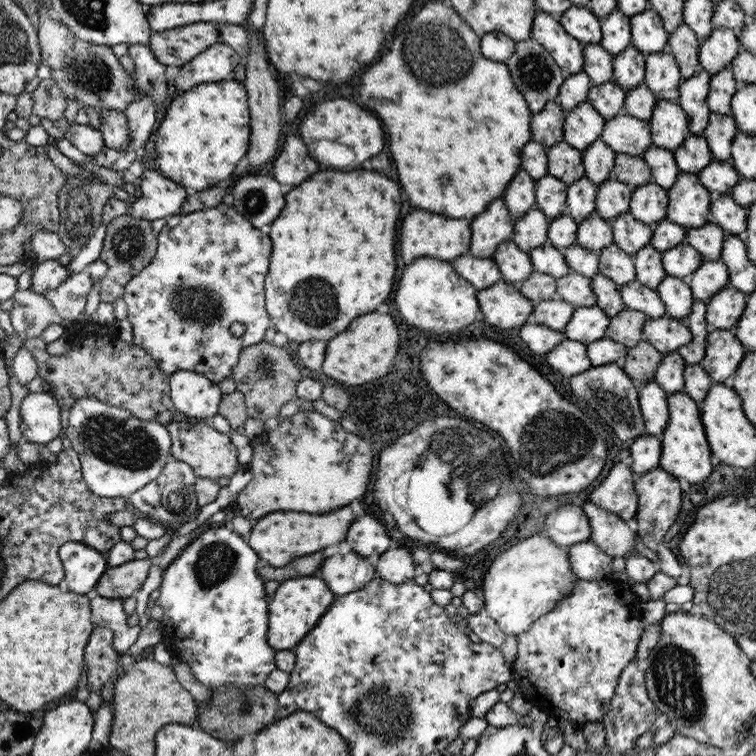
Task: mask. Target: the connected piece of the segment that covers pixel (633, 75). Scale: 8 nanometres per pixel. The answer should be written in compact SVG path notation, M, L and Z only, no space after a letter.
M628 45L612 60L612 80L624 91L631 90L642 84L644 77L645 55L637 48Z

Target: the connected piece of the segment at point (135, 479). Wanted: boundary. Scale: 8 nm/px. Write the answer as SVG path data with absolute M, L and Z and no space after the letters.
M91 396L75 399L68 409L69 419L63 437L69 439L71 448L75 451L80 462L83 482L94 495L127 499L128 494L155 480L163 465L171 459L171 442L165 425L135 419L129 411L115 407L115 405L106 405Z

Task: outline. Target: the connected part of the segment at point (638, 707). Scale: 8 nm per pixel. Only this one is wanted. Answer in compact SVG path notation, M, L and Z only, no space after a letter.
M633 657L620 673L614 696L610 701L610 708L601 720L605 744L611 752L628 751L635 745L638 736L654 727L653 721L658 714L657 708L649 701L646 694L643 672L637 668L637 660Z

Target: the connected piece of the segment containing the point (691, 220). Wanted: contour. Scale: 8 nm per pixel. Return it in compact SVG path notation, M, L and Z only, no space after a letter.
M680 173L676 184L667 191L666 220L683 229L697 229L708 224L713 195L700 183L695 174Z

